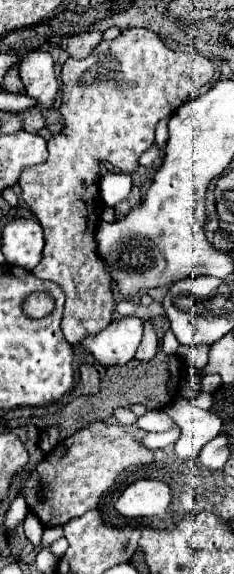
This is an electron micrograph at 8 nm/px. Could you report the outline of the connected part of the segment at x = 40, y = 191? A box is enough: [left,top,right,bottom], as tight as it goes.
[19,28,215,346]

